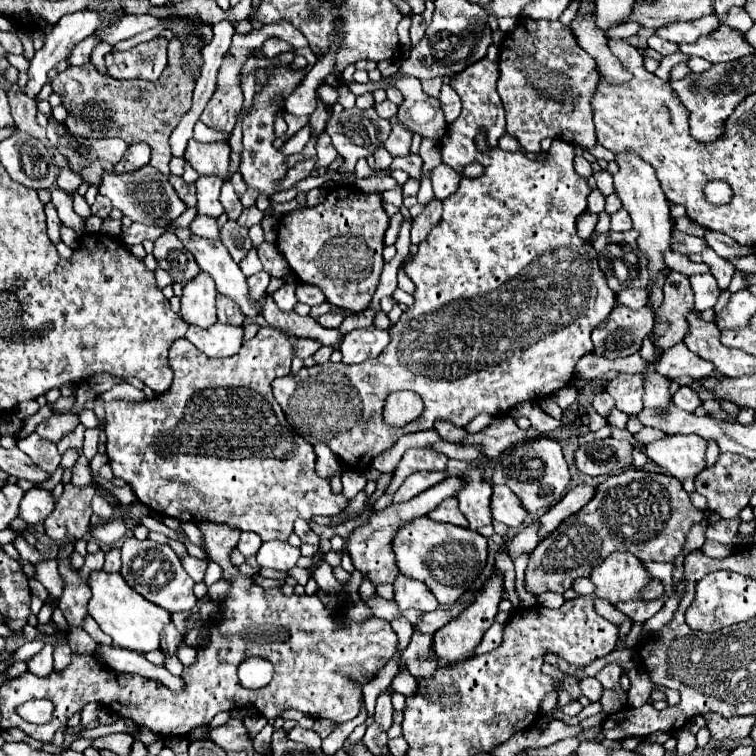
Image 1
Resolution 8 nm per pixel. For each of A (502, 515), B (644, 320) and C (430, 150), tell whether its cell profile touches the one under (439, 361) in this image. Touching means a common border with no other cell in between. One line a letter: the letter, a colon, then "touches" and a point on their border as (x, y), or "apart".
A: apart
B: touches (597, 326)
C: touches (440, 152)

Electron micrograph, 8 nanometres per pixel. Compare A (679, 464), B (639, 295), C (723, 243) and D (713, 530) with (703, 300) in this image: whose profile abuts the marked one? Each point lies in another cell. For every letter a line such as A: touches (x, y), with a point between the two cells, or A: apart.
A: apart
B: apart
C: apart
D: apart

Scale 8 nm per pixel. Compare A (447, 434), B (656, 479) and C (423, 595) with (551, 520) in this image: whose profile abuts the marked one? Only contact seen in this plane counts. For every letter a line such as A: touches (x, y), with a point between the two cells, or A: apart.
A: apart
B: touches (572, 514)
C: apart

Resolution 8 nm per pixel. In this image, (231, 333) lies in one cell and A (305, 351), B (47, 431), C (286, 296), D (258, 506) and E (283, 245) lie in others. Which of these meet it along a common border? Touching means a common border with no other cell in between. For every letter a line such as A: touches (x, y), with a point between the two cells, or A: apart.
A: apart
B: apart
C: apart
D: touches (209, 356)
E: apart

